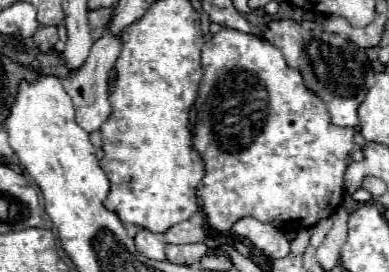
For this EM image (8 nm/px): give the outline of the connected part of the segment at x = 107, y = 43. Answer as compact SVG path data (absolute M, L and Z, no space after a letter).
M110 30L104 32L104 36L100 40L94 42L86 62L76 70L76 74L70 74L62 84L64 90L68 92L68 96L74 102L76 108L76 122L86 130L86 132L94 132L100 130L100 126L108 120L112 106L109 102L109 73L112 66L116 64L118 56L122 50L122 38L118 34L112 34Z

